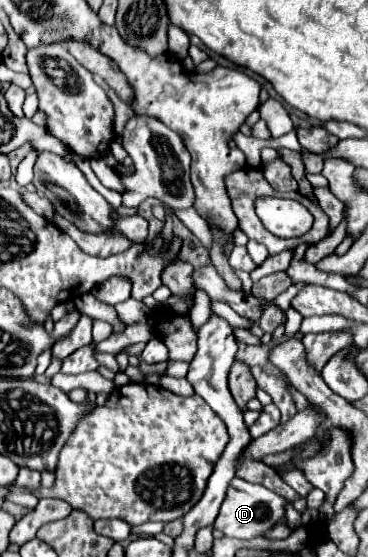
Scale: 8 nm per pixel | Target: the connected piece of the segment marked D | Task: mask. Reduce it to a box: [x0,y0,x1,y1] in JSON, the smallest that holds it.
[215,477,285,539]

